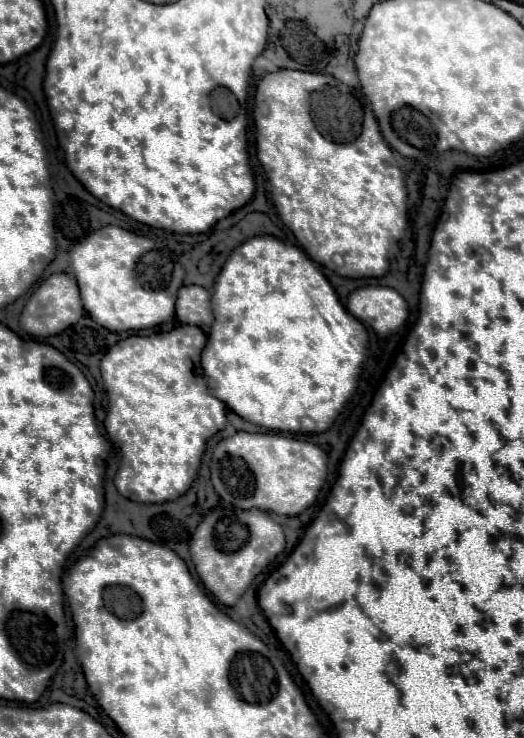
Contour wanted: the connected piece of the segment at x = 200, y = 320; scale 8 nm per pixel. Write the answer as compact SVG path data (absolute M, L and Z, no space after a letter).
M183 285L177 295L177 319L179 323L209 329L213 323L211 293L199 285Z

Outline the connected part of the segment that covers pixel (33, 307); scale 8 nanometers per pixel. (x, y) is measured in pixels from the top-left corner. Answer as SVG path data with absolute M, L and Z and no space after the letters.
M53 273L49 275L29 297L23 313L21 313L21 329L35 335L35 337L49 337L65 331L67 327L75 325L85 315L77 281L67 273Z

